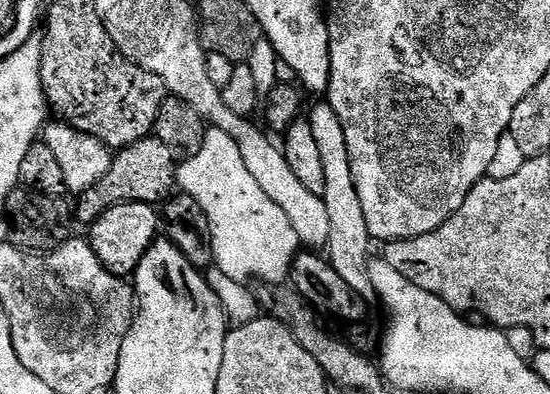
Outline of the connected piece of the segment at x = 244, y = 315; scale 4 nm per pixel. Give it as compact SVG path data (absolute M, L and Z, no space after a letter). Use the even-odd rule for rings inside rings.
M214 127L206 131L200 150L180 161L176 187L195 198L203 206L203 214L207 214L215 265L208 269L207 279L211 290L217 292L226 321L236 326L258 319L258 297L237 280L262 280L260 283L265 286L281 286L290 279L293 259L299 254L302 242L295 230L291 230L287 214L251 178L235 138Z

